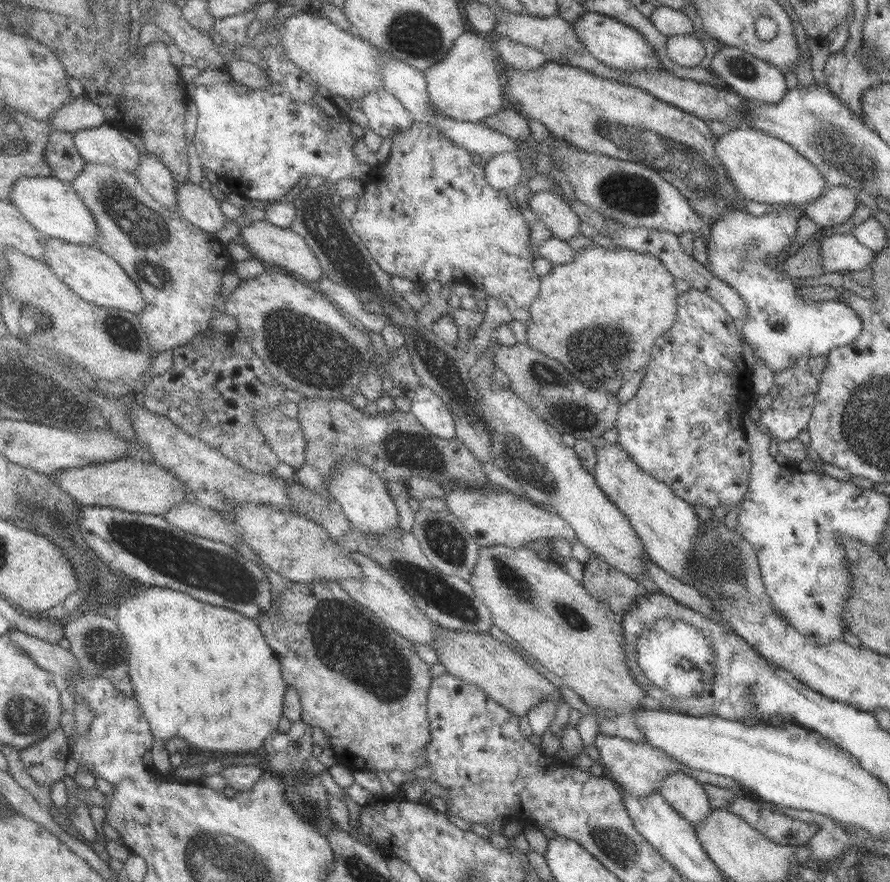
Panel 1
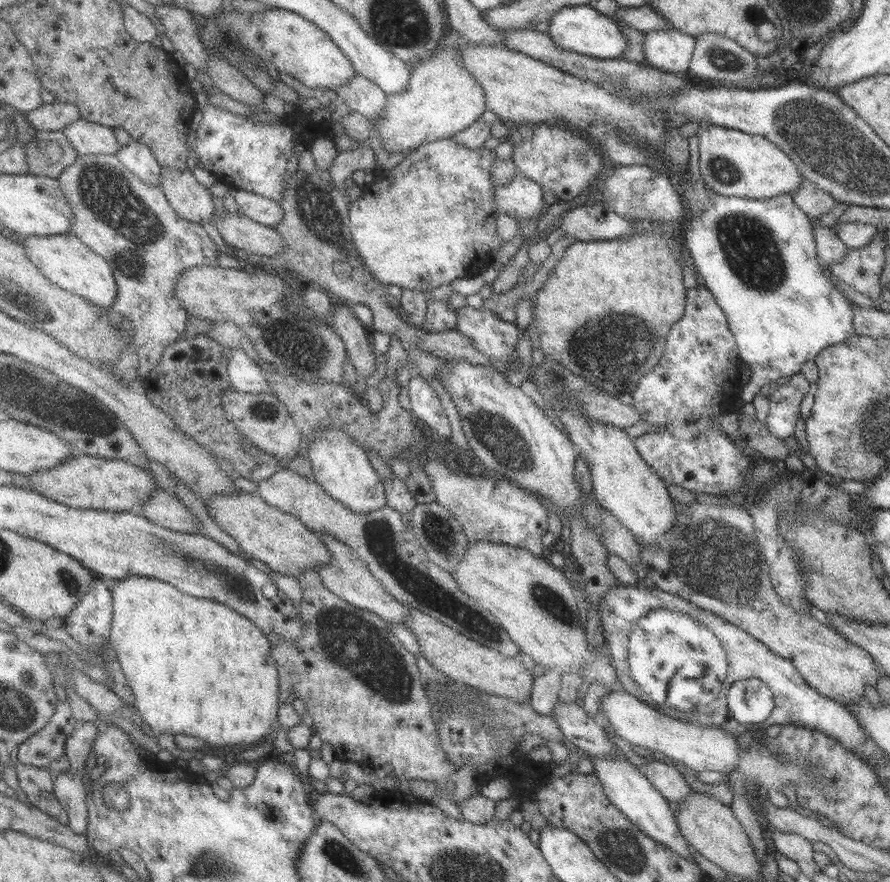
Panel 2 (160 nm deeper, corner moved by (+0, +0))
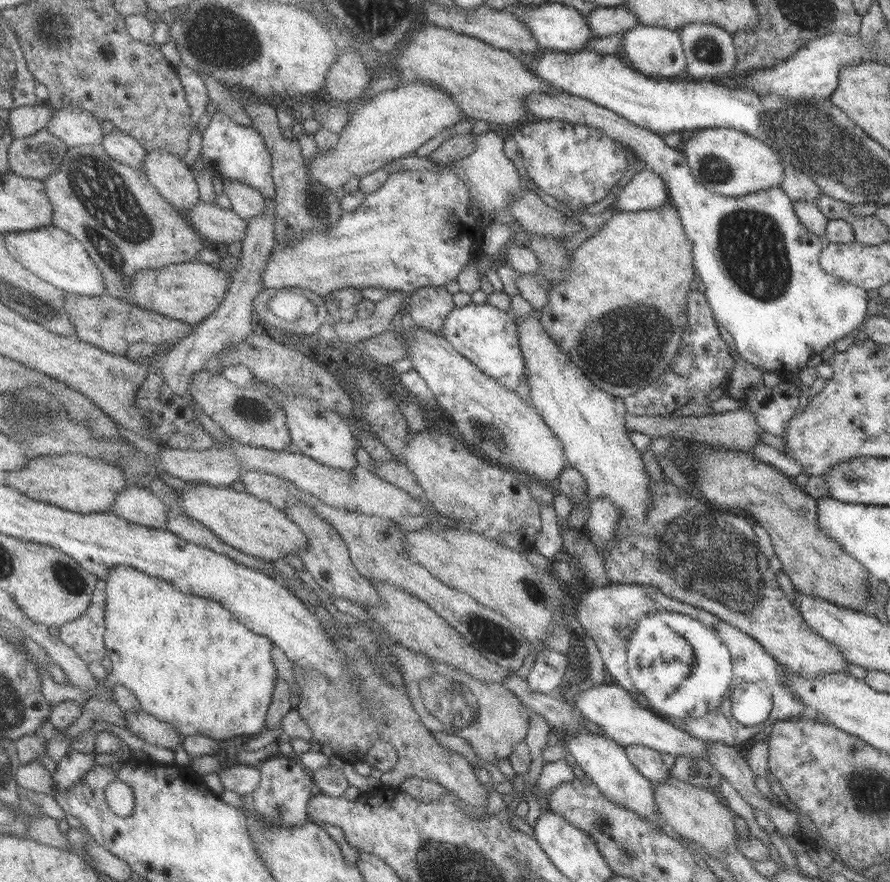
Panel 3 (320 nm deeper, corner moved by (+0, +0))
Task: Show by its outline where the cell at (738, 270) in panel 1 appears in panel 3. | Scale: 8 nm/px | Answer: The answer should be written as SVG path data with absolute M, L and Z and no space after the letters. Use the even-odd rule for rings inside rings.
M554 92L554 94L532 94L525 98L525 109L527 110L528 119L540 120L540 121L566 121L574 123L575 125L586 125L587 127L597 128L601 130L606 136L621 142L623 145L630 146L632 150L636 151L636 154L640 154L640 158L646 162L648 168L652 169L656 174L659 174L666 183L669 189L669 198L675 207L678 209L686 236L693 242L693 263L695 266L695 274L698 279L701 279L706 287L706 301L712 308L712 315L714 315L714 321L719 322L722 326L732 335L734 344L736 344L736 351L748 364L754 366L754 368L764 372L774 372L780 376L787 377L788 375L797 375L802 370L807 368L808 361L815 355L820 355L825 347L832 347L840 339L852 335L854 331L858 330L858 327L864 322L864 318L867 316L869 297L867 290L854 286L833 274L827 273L819 263L821 250L824 247L824 242L821 238L813 232L810 232L795 215L794 208L792 208L793 200L782 190L782 187L776 185L771 186L769 189L762 189L761 191L746 193L744 196L722 196L717 192L712 192L707 188L704 188L690 172L687 158L685 154L681 154L674 147L666 145L664 142L664 136L652 132L650 129L642 128L632 124L632 122L622 118L622 116L579 96L567 94L566 92Z

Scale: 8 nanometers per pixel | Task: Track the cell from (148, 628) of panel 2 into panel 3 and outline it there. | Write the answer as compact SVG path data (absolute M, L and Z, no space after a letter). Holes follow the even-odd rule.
M126 565L117 566L113 568L107 582L109 583L107 592L109 596L107 647L114 669L106 680L102 680L103 685L111 689L120 684L127 686L142 701L144 710L173 724L187 737L202 734L216 740L224 740L241 734L260 734L264 728L268 727L269 710L272 708L279 683L278 668L276 668L276 662L274 662L275 642L269 636L259 635L248 628L234 612L226 608L221 602L194 593L185 593L178 585L171 583L169 580L152 576L142 569Z

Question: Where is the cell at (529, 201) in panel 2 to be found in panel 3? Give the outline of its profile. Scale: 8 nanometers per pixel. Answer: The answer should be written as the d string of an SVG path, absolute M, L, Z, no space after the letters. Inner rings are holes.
M488 130L485 134L477 136L474 150L465 157L453 160L451 168L455 175L465 182L472 198L481 204L483 210L494 218L496 210L506 208L509 210L511 198L527 187L523 179L518 175L512 160L506 157L503 149L504 141L494 131Z

